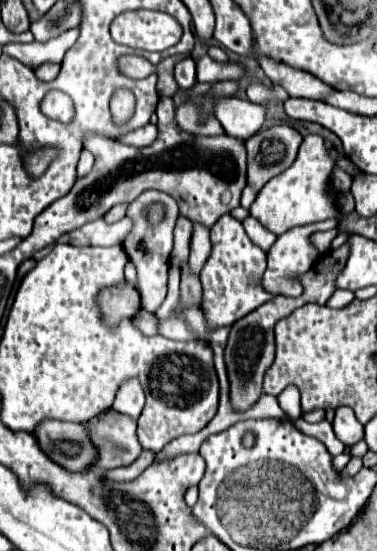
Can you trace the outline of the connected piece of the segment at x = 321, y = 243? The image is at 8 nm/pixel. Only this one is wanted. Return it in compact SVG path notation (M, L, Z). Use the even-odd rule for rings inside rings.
M327 230L327 232L315 232L313 236L311 236L311 244L323 254L323 252L327 252L329 250L329 246L331 246L331 240L337 236L337 230Z

